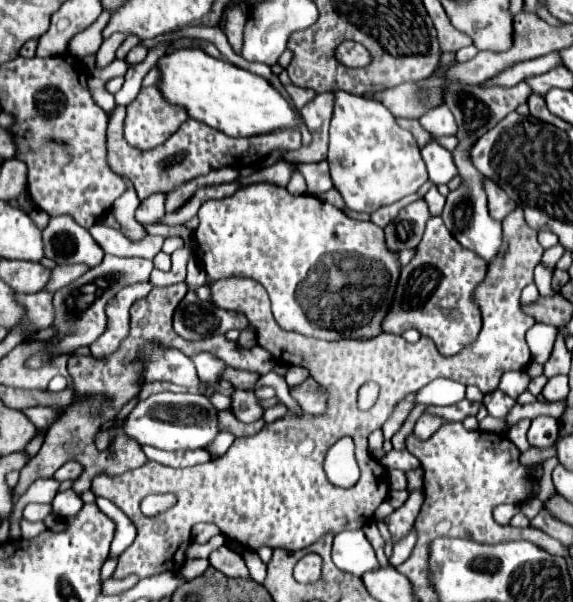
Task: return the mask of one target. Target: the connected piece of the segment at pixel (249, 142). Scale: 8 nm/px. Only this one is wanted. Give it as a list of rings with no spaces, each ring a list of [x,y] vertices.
[[[116,106],[114,114],[108,120],[108,154],[110,154],[110,168],[116,174],[124,174],[134,182],[134,188],[138,192],[138,198],[146,198],[154,192],[166,194],[172,186],[186,182],[190,178],[208,174],[210,170],[222,168],[222,166],[234,166],[234,168],[246,168],[270,156],[270,152],[276,150],[298,150],[302,146],[302,138],[298,130],[278,130],[268,136],[254,136],[254,138],[230,138],[216,128],[210,128],[194,118],[188,118],[178,132],[174,132],[164,144],[160,144],[154,150],[138,150],[132,148],[124,136],[122,136],[122,124],[126,117],[125,106]]]

